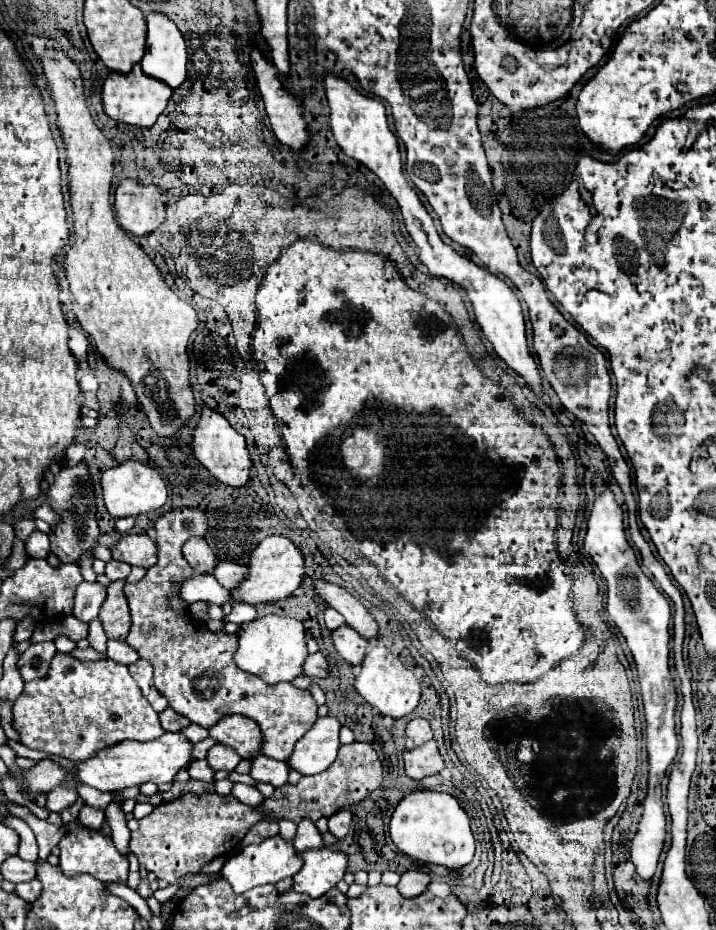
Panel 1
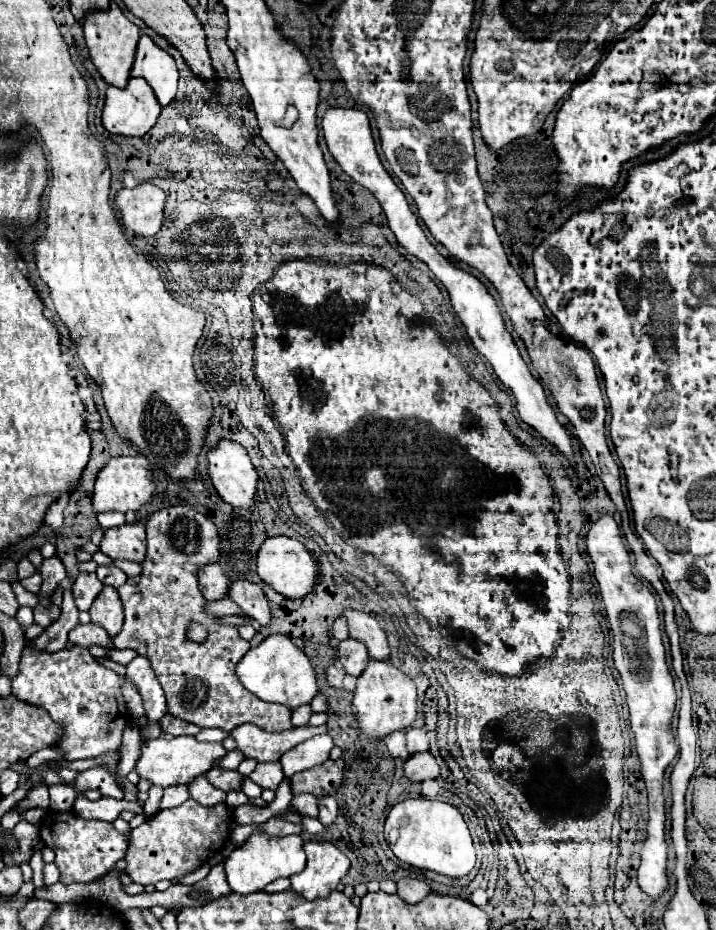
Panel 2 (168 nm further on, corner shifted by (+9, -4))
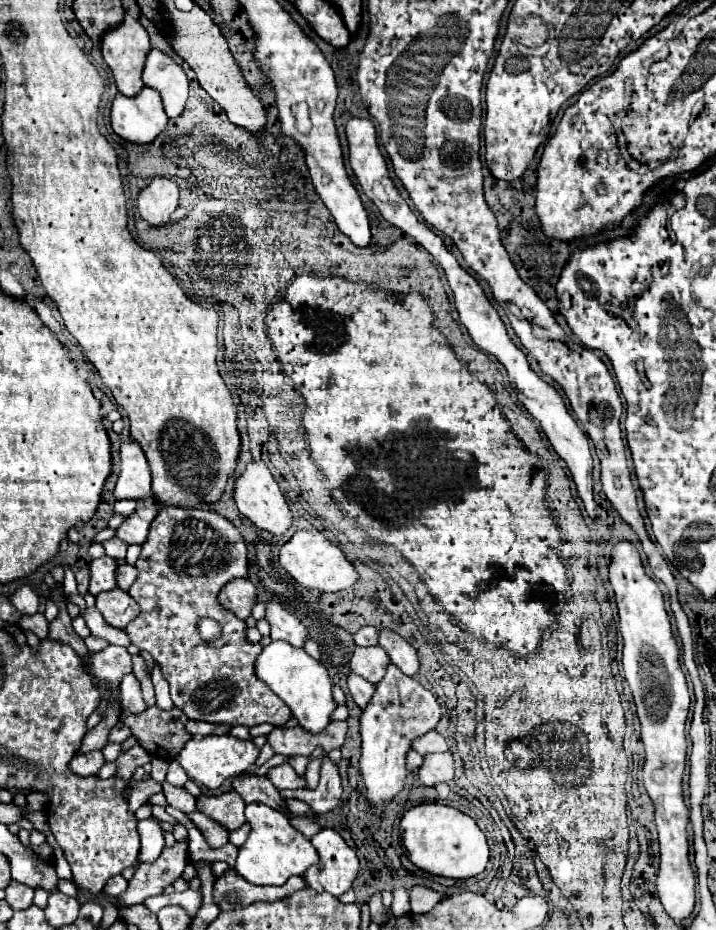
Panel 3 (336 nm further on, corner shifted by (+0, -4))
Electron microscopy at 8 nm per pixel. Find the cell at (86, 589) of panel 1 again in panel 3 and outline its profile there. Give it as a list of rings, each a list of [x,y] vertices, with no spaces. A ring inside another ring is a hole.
[[[100,556],[90,564],[90,594],[100,594],[104,590],[112,590],[116,586],[116,568],[118,560],[110,556]]]

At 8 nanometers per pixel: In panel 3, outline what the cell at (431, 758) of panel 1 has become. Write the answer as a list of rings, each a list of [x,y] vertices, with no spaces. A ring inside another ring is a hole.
[[[450,752],[430,754],[424,758],[424,764],[418,772],[424,786],[434,786],[438,782],[450,782],[454,778],[454,760]]]

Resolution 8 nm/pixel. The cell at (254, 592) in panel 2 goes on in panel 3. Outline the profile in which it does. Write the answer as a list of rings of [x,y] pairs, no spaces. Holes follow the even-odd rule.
[[[266,602],[266,610],[266,620],[272,626],[272,640],[284,640],[296,648],[302,648],[304,642],[310,638],[302,622],[294,614],[284,610],[278,602]]]

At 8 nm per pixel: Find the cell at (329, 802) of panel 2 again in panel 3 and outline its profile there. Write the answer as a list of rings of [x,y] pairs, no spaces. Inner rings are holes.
[[[322,758],[322,768],[320,768],[320,782],[316,790],[296,789],[281,790],[282,798],[293,798],[306,802],[316,814],[326,814],[330,812],[340,796],[342,796],[342,786],[340,786],[340,774],[338,766],[330,758]]]

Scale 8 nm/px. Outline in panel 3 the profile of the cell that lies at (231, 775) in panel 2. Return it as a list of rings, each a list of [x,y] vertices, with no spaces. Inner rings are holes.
[[[242,774],[240,778],[234,780],[234,790],[244,798],[246,804],[250,802],[262,802],[274,810],[286,810],[286,802],[280,796],[280,792],[266,780],[264,776],[248,776]]]

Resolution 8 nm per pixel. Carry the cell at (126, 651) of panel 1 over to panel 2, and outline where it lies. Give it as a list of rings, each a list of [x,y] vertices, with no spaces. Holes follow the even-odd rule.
[[[109,648],[107,654],[109,654],[109,658],[111,658],[113,662],[119,662],[119,664],[123,664],[123,666],[127,666],[127,664],[137,656],[135,650],[117,650],[117,648]]]

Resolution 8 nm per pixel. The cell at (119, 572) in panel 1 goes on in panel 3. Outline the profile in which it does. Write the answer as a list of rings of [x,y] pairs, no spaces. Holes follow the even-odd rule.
[[[122,564],[122,566],[118,566],[116,580],[118,580],[118,588],[128,592],[130,586],[134,584],[134,580],[136,580],[136,568],[130,566],[130,564]]]

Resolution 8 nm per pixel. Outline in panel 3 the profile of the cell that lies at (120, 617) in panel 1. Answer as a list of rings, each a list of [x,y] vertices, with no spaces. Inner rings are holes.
[[[120,588],[98,594],[96,608],[102,612],[104,620],[114,628],[126,628],[128,622],[132,622],[140,612],[140,606],[128,596],[128,592]]]

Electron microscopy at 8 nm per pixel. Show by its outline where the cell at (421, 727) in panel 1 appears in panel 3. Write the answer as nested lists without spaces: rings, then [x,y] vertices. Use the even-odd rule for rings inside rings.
[[[432,730],[432,732],[424,734],[422,738],[414,740],[412,748],[414,748],[420,756],[426,756],[426,754],[430,754],[430,752],[446,752],[446,750],[448,750],[448,744],[446,744],[446,740],[444,740],[442,734],[438,734],[438,732]]]

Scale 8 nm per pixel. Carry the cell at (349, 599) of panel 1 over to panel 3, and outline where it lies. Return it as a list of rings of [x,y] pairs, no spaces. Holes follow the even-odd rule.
[[[380,630],[378,644],[388,652],[392,664],[396,664],[406,676],[416,676],[420,670],[420,660],[416,650],[396,632],[392,630]]]

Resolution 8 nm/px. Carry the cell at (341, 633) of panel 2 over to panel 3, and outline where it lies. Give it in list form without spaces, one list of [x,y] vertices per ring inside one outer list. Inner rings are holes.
[[[364,626],[354,634],[356,646],[376,646],[378,644],[378,628],[374,626]]]

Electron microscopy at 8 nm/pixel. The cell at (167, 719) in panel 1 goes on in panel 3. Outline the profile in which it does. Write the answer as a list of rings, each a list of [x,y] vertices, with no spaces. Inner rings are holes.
[[[188,720],[186,730],[194,736],[208,736],[208,734],[228,734],[230,726],[228,724],[210,724],[210,722],[198,722],[198,720]]]

